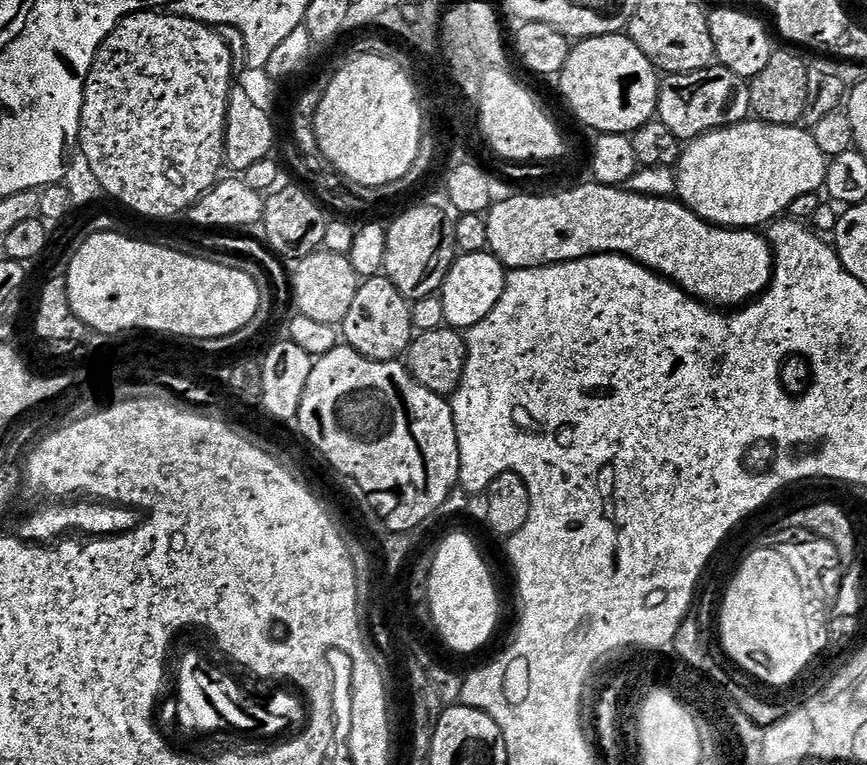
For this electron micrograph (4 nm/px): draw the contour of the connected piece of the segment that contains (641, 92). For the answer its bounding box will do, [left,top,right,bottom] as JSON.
[558,34,662,134]

